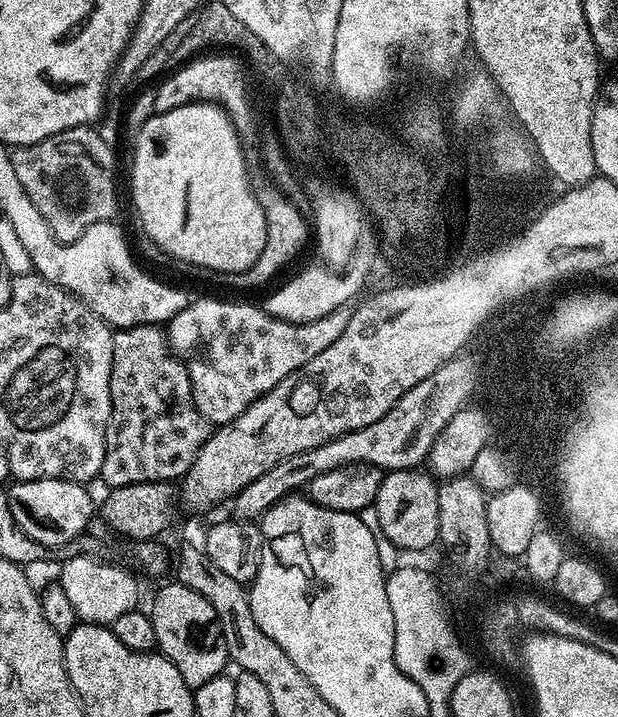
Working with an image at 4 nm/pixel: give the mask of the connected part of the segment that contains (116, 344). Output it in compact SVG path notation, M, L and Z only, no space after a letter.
M136 324L133 328L113 331L110 402L112 409L99 474L99 479L105 480L109 489L155 480L179 481L210 435L208 420L194 402L187 363L173 353L165 329L154 324Z

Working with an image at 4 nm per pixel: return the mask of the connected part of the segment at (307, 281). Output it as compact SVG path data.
M361 242L356 246L356 252L347 268L336 271L327 266L320 268L304 268L293 280L288 280L268 301L263 301L262 307L274 318L285 320L291 324L309 324L318 318L326 318L335 308L343 308L351 296L360 292L372 263L378 260L378 248L375 243Z

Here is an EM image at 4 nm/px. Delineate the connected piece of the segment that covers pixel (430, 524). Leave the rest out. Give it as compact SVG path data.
M400 468L397 472L388 472L381 479L376 495L374 513L376 512L376 524L379 535L384 536L396 548L405 548L408 552L420 552L423 548L434 545L440 538L438 526L438 484L427 471L414 468Z

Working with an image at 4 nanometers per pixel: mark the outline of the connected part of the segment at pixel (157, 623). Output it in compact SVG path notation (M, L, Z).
M179 582L164 584L156 592L152 600L150 615L154 634L156 635L156 648L168 660L178 666L178 674L188 683L188 687L195 689L210 678L221 675L224 667L229 667L228 652L222 646L220 623L216 621L214 606L198 594L198 590L190 590L190 586Z

